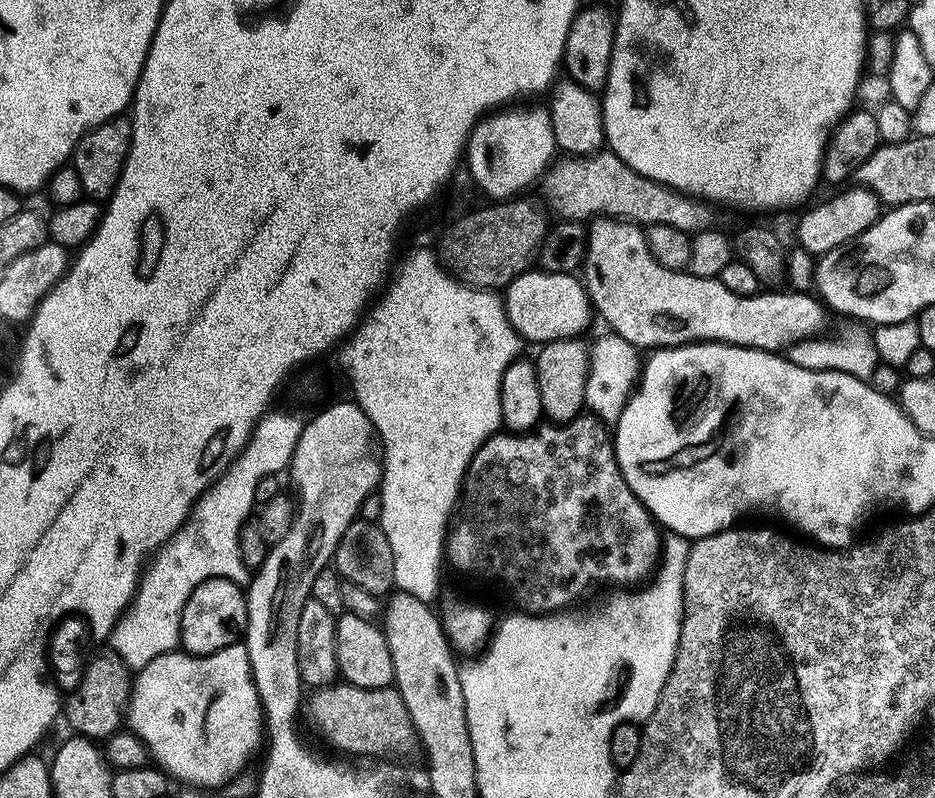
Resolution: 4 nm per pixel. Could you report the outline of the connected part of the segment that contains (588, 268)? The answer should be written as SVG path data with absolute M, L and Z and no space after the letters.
M601 216L587 229L588 252L584 255L582 279L595 315L638 350L715 342L780 354L796 343L819 337L828 324L829 309L807 291L760 290L764 292L757 296L743 296L727 288L723 279L702 278L687 270L675 272L662 266L650 254L644 228L629 220Z

